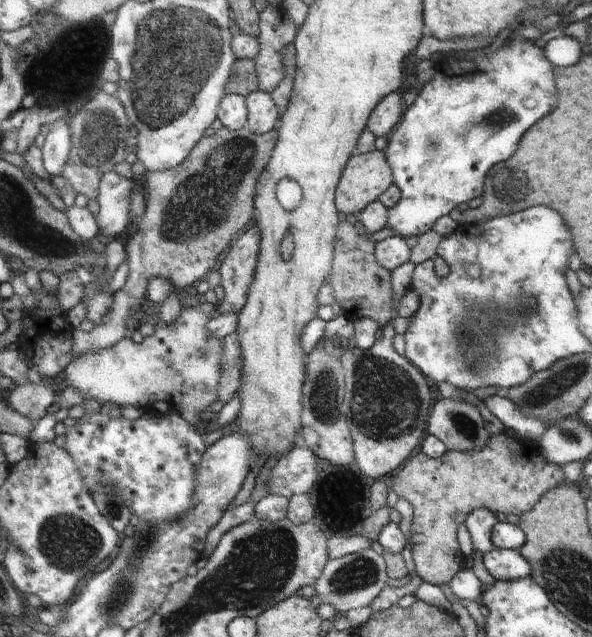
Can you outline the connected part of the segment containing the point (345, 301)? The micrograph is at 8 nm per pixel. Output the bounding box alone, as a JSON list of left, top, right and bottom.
[328,223,395,328]

